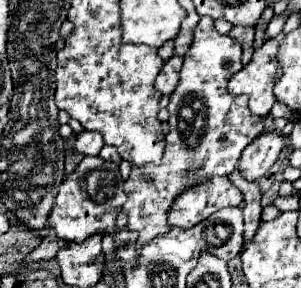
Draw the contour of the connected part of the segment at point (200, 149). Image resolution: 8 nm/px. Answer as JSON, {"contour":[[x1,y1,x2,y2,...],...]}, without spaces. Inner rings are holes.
{"contour":[[200,19,194,29,194,43,184,55,180,83,170,95,170,133,166,135,164,161,158,167,146,165,144,169,132,169,130,179,124,183,128,201,122,211,130,215,128,229,138,233,136,249,170,231,166,217,180,191,204,177,230,175,246,145,264,133,264,117,252,115,246,99,232,97,226,89,230,77,242,69,240,55,242,47,236,39,220,35,212,19],[186,111,188,119,184,117]]}

